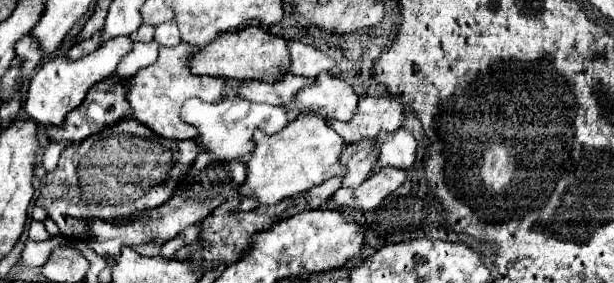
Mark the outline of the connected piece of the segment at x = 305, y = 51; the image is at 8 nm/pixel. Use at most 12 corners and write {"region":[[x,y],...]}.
{"region":[[289,41],[287,73],[311,77],[333,73],[329,55]]}

